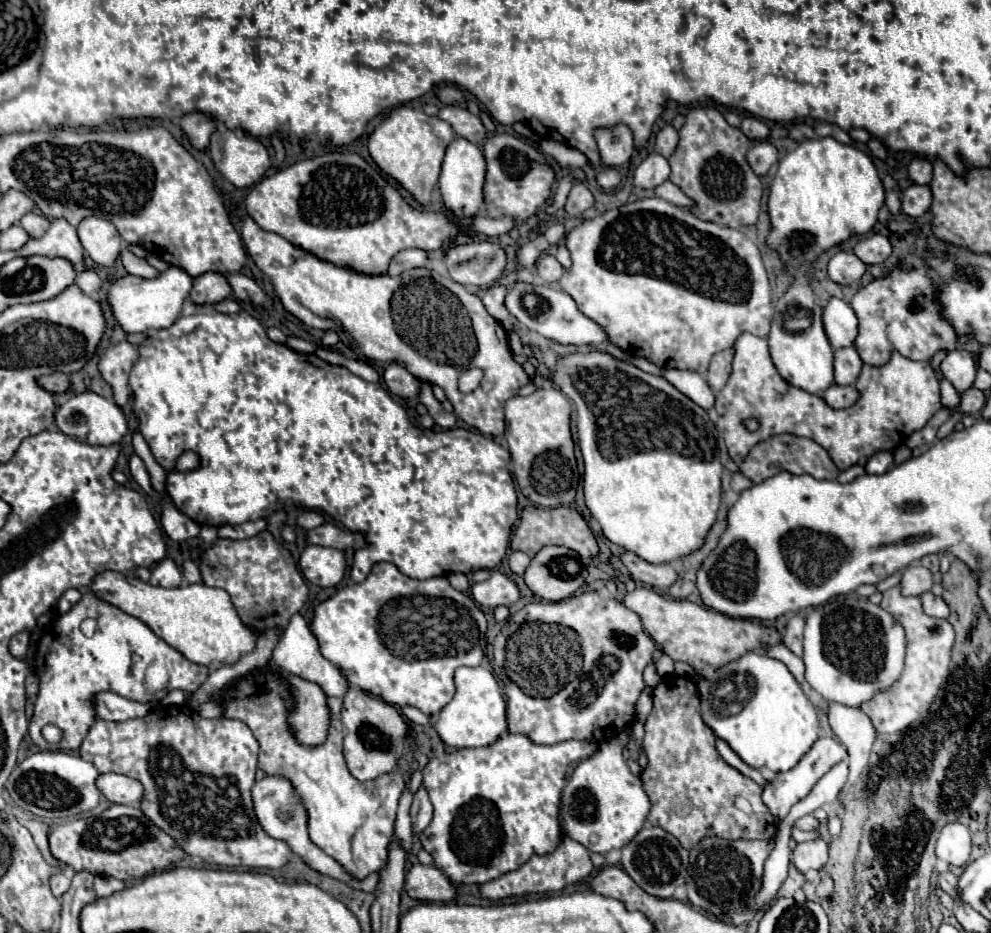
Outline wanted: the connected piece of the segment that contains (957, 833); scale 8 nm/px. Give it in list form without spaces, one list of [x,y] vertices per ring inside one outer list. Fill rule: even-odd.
[[[948,822],[938,836],[936,856],[952,866],[964,866],[972,850],[970,830],[960,822]]]

